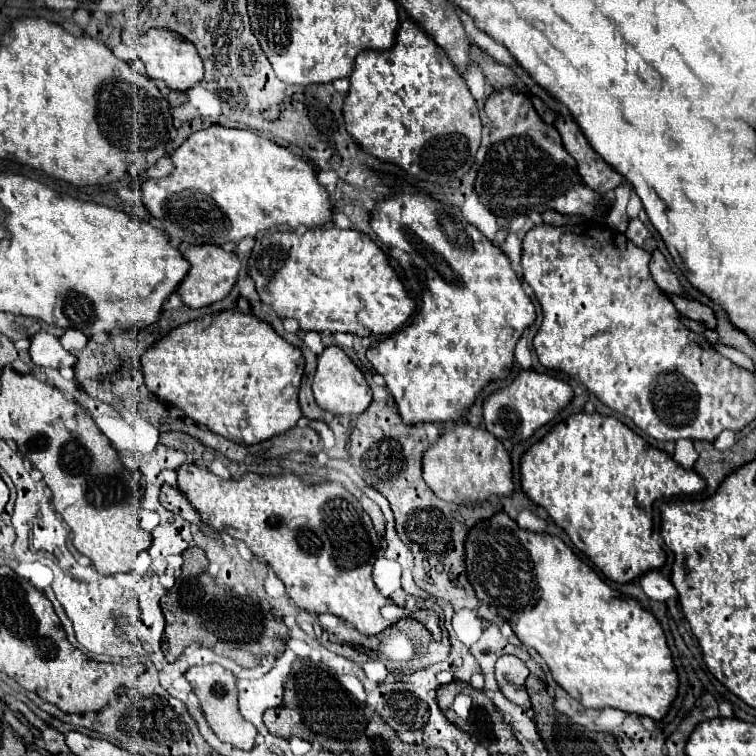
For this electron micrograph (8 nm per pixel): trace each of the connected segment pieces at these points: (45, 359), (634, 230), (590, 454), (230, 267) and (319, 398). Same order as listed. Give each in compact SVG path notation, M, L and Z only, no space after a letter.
M37 333L31 337L29 355L31 361L39 367L61 369L61 367L73 367L77 363L77 357L67 349L63 349L59 339L49 333Z
M635 217L635 219L629 219L629 225L627 225L627 239L633 241L635 245L647 249L647 251L655 251L657 249L657 241L653 239L653 235L649 233L649 229Z
M573 413L555 423L541 441L531 445L519 461L521 489L559 525L611 581L627 583L643 575L647 569L659 569L666 561L666 550L659 533L651 531L651 507L661 497L695 495L705 489L705 481L693 471L683 469L665 451L649 445L617 417L599 413Z
M191 245L185 251L185 259L189 261L191 269L185 279L179 283L177 293L187 307L205 307L215 301L221 301L233 287L239 275L239 259L235 253L227 253L223 247L217 245Z
M335 345L325 347L325 351L317 357L317 371L313 375L311 389L313 389L317 405L335 415L357 415L357 413L363 413L371 403L371 389L369 389L363 373L343 353L343 349L335 347Z

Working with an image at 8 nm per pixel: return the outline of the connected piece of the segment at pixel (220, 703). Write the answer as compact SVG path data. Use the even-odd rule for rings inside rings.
M203 665L203 667L191 667L187 673L185 673L185 679L191 683L195 695L199 697L199 703L201 703L201 709L203 709L203 715L207 719L207 725L213 729L213 733L225 741L225 743L231 743L239 749L245 749L249 751L255 743L255 735L257 735L257 729L245 721L237 709L237 687L235 687L235 677L233 673L229 673L227 669L223 669L221 665Z

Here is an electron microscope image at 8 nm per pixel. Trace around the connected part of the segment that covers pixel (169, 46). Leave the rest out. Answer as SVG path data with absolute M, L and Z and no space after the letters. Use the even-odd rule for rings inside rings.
M161 27L149 29L135 43L135 51L141 57L141 61L145 63L147 75L151 79L165 81L165 85L173 91L187 91L189 87L197 85L203 77L203 63L201 63L201 57L197 53L195 45L191 41L187 41L185 37L177 35L175 31L161 29Z

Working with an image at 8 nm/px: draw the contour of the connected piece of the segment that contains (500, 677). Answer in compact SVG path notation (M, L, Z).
M503 655L495 663L495 679L501 689L501 693L515 705L525 705L529 701L529 695L525 691L525 679L529 677L527 665L513 657Z

